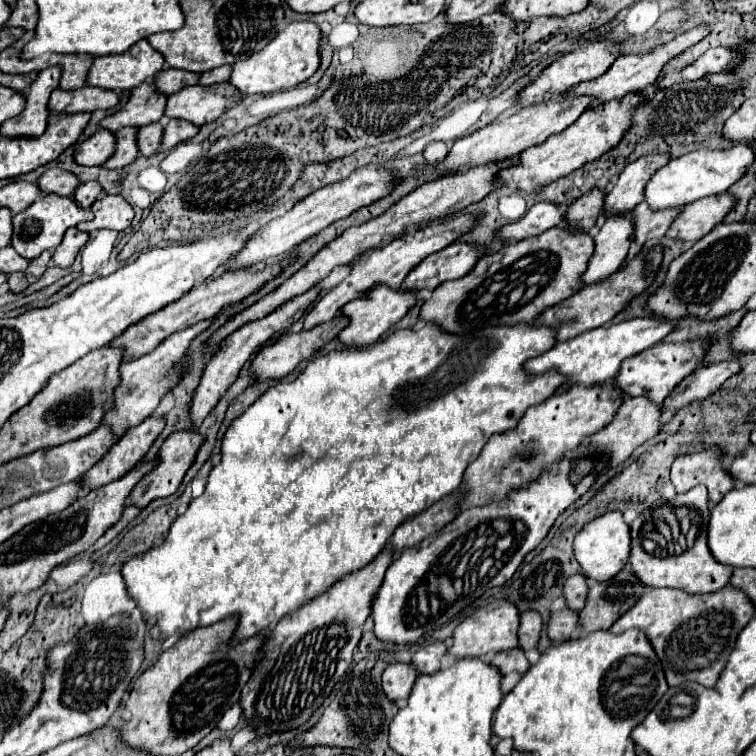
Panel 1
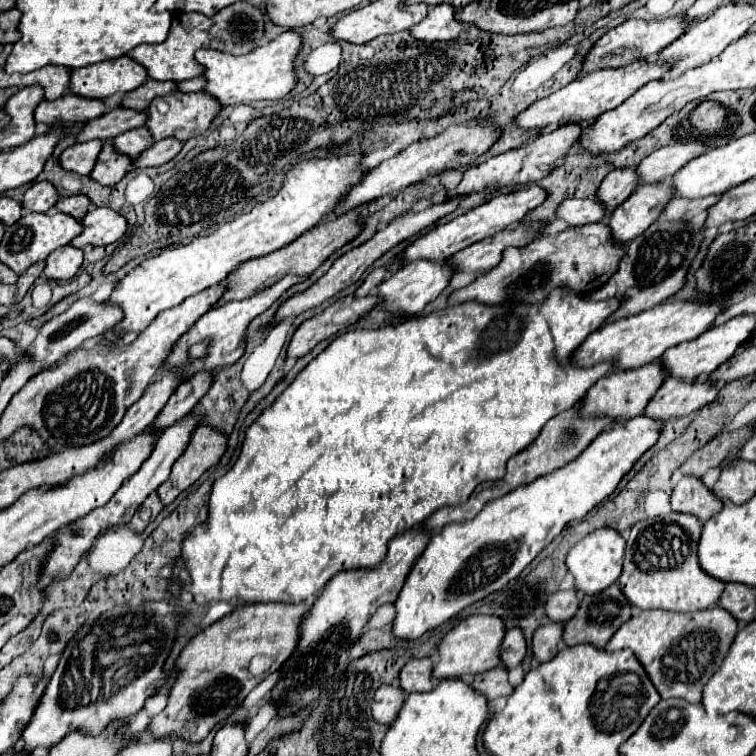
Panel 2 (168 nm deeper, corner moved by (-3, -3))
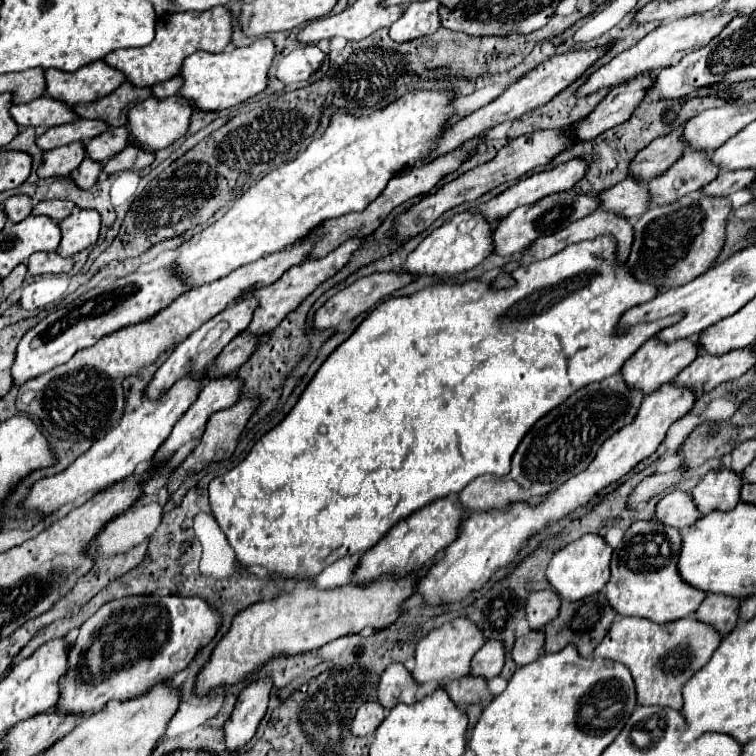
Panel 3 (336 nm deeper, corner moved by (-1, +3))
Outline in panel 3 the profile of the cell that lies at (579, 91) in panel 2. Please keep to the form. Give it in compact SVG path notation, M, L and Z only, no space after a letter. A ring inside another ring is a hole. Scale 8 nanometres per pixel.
M719 9L707 11L707 13L699 13L699 15L689 15L689 17L681 17L677 21L665 23L661 27L657 27L655 31L651 31L649 35L645 35L637 45L633 45L631 49L623 51L621 55L617 55L613 61L609 61L607 65L603 65L601 69L597 69L587 83L579 89L579 95L587 95L593 93L597 89L605 89L605 87L617 87L633 77L637 77L639 73L645 71L657 71L669 65L675 65L677 61L681 61L687 53L707 45L713 37L717 37L717 33L721 33L725 29L725 25L735 19L739 13L721 13Z

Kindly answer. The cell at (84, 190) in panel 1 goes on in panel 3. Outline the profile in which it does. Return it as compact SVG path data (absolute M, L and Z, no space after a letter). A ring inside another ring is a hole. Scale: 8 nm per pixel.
M51 199L51 201L41 201L33 207L31 215L45 215L53 221L63 221L65 217L69 217L69 213L75 209L75 205L71 201L59 201L59 199Z

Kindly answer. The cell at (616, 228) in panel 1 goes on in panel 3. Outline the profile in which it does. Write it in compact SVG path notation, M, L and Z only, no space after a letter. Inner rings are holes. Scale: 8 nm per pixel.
M687 149L665 175L649 181L649 191L653 193L651 205L669 205L683 195L703 189L717 175L719 169L711 165L709 153L693 153L693 149Z

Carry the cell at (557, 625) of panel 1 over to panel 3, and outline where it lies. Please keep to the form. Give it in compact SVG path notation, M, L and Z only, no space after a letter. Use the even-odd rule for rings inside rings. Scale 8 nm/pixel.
M529 631L527 635L519 637L511 649L511 657L517 665L529 665L533 663L543 649L545 633L543 631Z

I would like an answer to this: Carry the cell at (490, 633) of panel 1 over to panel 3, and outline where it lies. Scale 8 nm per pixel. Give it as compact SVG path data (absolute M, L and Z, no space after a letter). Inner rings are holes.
M457 617L441 625L439 629L429 631L415 647L415 665L411 669L415 683L429 683L429 681L441 683L469 675L471 659L481 649L483 643L485 643L483 633L467 617Z

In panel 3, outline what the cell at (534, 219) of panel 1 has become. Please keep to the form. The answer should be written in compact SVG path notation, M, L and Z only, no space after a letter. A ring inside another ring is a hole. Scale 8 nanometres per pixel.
M627 177L613 189L601 193L601 209L621 213L625 217L639 217L651 207L651 193L637 177Z

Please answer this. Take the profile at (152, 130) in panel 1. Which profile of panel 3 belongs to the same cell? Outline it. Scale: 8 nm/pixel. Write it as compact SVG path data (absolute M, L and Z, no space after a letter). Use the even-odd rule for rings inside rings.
M117 127L117 129L107 129L101 135L89 139L83 147L85 147L87 157L91 157L93 161L103 163L109 157L117 155L127 145L129 145L129 131L127 131L127 127Z

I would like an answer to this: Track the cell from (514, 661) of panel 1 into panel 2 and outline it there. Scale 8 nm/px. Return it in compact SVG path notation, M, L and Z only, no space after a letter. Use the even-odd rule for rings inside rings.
M495 667L491 671L485 671L485 673L479 673L473 681L473 687L477 691L481 691L489 701L495 699L497 695L511 695L515 691L515 687L509 683L509 677L507 677L507 667Z

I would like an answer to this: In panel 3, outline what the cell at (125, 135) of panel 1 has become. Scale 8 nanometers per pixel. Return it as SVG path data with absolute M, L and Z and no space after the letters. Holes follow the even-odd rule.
M85 157L77 169L69 175L69 179L75 185L79 185L79 189L91 189L101 173L101 163L95 163L93 159ZM77 169L79 169L79 173L77 173Z

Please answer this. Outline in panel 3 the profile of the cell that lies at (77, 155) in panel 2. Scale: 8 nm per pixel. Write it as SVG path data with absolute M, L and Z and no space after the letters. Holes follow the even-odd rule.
M71 143L71 145L63 145L63 147L57 147L57 149L45 151L43 161L37 169L37 175L41 179L67 177L73 169L79 167L83 157L85 157L83 143Z

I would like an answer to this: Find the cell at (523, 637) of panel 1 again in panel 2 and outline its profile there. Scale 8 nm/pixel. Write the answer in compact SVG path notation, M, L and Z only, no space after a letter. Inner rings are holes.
M509 629L505 633L503 645L501 645L501 659L507 669L513 669L521 665L523 657L527 653L527 641L523 639L523 631L519 629Z

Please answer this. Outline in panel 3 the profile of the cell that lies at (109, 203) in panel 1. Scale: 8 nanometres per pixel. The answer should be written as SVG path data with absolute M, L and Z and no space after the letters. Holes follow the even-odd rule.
M75 209L65 221L61 221L61 243L57 255L73 257L89 245L97 243L99 237L99 215L95 211Z

